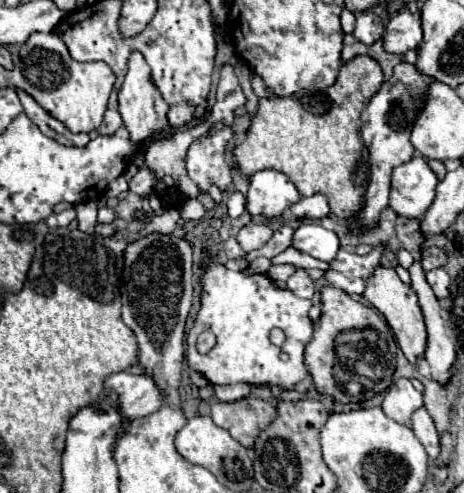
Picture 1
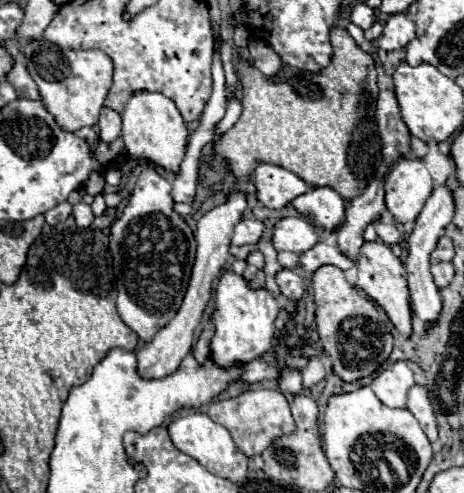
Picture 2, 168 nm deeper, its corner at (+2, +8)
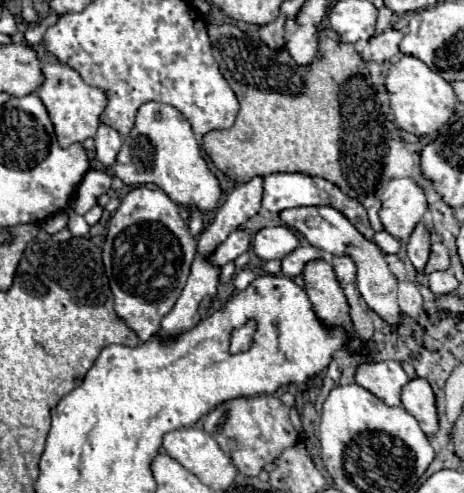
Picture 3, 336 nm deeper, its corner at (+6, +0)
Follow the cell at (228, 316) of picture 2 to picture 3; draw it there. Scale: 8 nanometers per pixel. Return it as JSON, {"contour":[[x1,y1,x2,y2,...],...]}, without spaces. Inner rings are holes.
{"contour":[[248,320,242,328,236,328,230,336,230,354,246,352,254,344,254,332,256,332,256,320]]}

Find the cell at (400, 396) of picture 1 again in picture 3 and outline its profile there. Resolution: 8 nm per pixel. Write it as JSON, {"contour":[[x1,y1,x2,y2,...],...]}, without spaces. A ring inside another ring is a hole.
{"contour":[[370,362,358,366,356,384,372,392,386,406,400,406,400,392,408,384,408,376,400,362]]}

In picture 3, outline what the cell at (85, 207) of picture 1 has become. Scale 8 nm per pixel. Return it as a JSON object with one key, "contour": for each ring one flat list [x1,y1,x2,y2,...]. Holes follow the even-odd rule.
{"contour":[[70,212,70,222,68,222,68,230,72,232,72,236,84,236,88,230,90,230,90,226,86,224,86,220,82,218,82,216,78,216,78,214,74,214,74,212]]}

